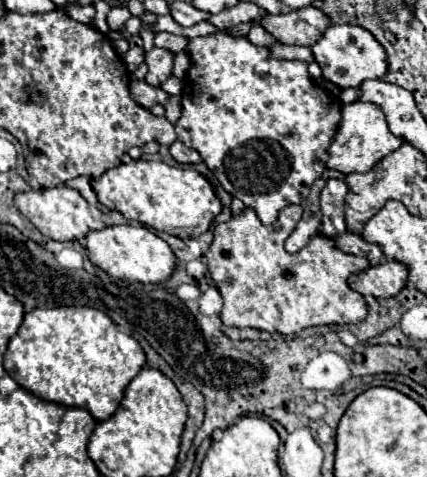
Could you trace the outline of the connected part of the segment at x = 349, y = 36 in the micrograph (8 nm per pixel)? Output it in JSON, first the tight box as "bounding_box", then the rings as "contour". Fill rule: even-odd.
{"bounding_box":[312,24,388,88],"contour":[[[332,24],[324,32],[324,36],[312,46],[312,52],[324,72],[324,78],[334,82],[338,88],[360,86],[364,80],[378,80],[388,70],[388,56],[384,46],[362,26]]]}

